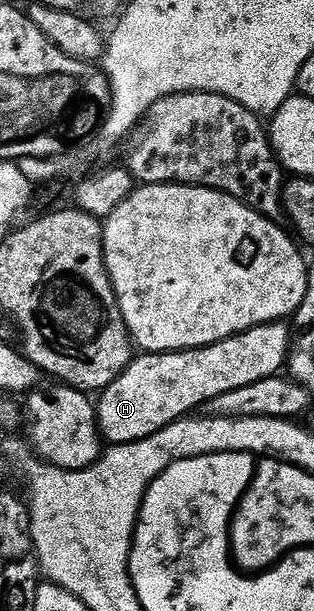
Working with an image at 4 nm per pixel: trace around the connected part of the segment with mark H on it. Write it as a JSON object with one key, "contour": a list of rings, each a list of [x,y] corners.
{"contour":[[[268,321],[266,325],[258,325],[244,333],[233,335],[224,341],[206,345],[200,349],[182,349],[176,353],[143,353],[127,364],[117,379],[109,383],[97,397],[95,420],[104,442],[112,446],[131,445],[135,441],[143,441],[151,437],[174,421],[182,421],[188,415],[194,414],[198,405],[206,401],[218,402],[221,395],[237,391],[241,387],[249,387],[266,377],[276,376],[279,369],[289,361],[293,329],[283,321]]]}

